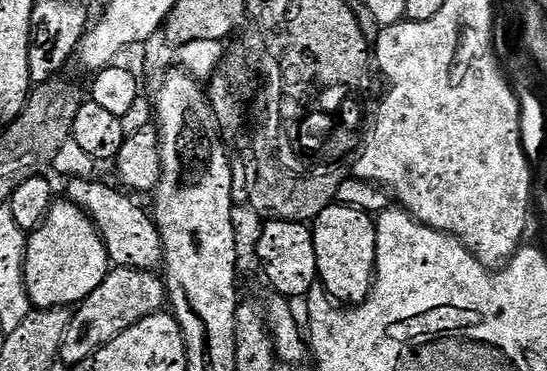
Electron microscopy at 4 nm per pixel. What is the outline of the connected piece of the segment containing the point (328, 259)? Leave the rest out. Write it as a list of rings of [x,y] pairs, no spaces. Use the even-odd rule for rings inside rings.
[[[337,202],[325,208],[312,222],[318,279],[326,295],[346,306],[357,306],[365,300],[374,283],[374,262],[378,226],[371,213]]]

